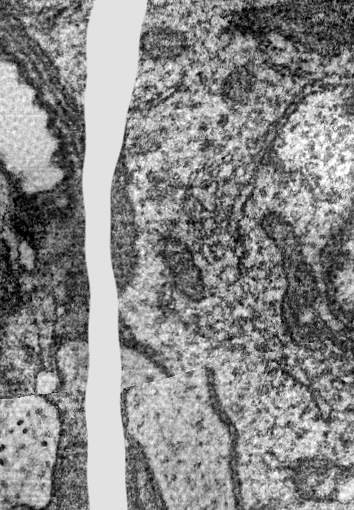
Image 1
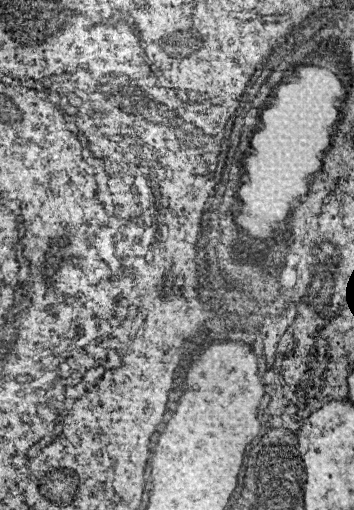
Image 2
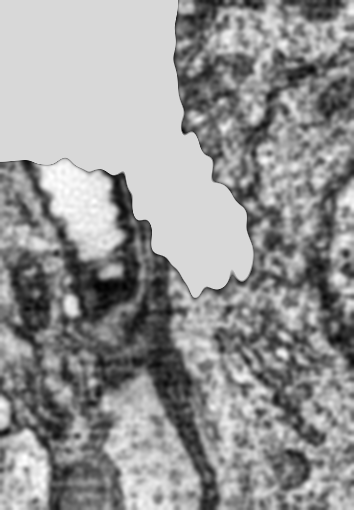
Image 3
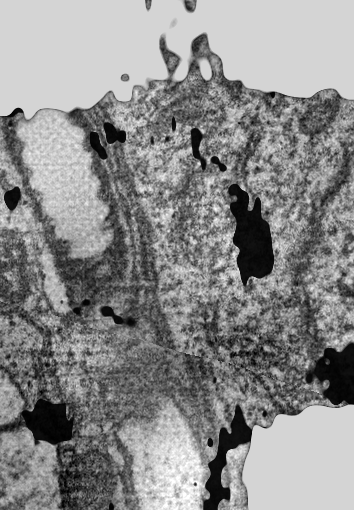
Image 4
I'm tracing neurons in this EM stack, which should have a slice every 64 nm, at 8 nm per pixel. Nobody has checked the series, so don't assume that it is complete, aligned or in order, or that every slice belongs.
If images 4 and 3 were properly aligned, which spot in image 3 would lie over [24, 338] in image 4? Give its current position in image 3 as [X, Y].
[14, 353]

